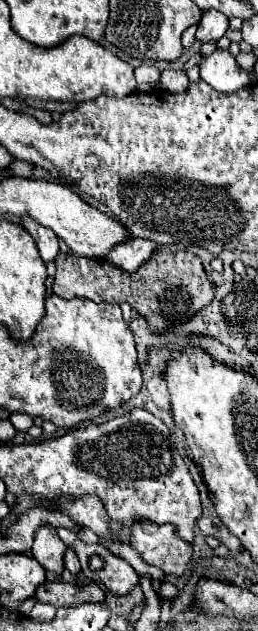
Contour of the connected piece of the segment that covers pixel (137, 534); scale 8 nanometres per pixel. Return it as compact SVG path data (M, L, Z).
M138 522L128 540L148 564L162 568L168 574L182 576L192 558L192 546L176 538L174 526L156 526L152 522Z

